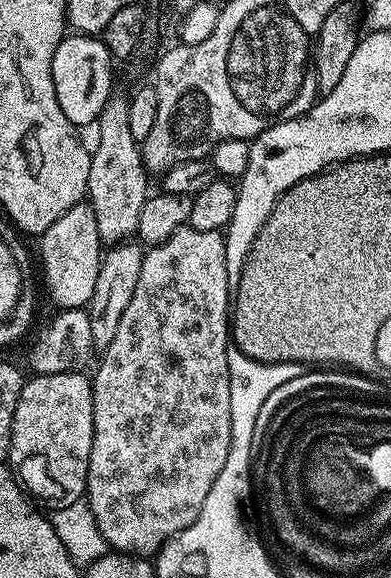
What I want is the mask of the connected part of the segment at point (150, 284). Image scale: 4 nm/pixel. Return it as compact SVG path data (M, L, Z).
M189 226L176 230L172 238L162 244L155 244L142 257L140 266L140 282L136 282L136 294L132 294L132 302L128 302L128 310L124 310L124 318L120 318L120 326L116 329L116 338L101 353L102 361L98 369L92 372L94 389L94 437L92 438L92 454L88 462L88 478L86 479L85 499L92 514L96 518L96 526L100 526L100 534L104 534L107 545L115 553L128 556L153 557L161 552L169 540L174 539L200 514L204 506L204 498L208 498L208 490L212 490L212 482L224 470L224 462L228 462L232 453L232 401L230 399L230 357L232 355L232 324L228 317L232 312L232 285L228 282L228 266L226 265L226 238L222 232L212 230L196 230Z

